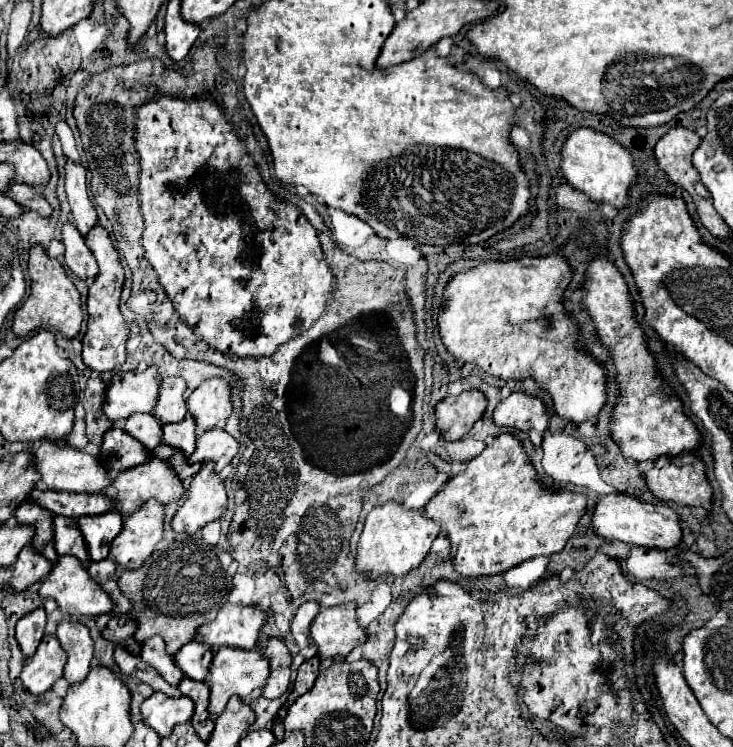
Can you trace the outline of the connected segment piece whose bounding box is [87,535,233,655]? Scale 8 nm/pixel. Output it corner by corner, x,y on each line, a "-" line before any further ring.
177,535
171,541
171,549
155,549
153,555
145,561
145,565
137,571
123,571
117,579
117,563
113,559
91,561
87,571
89,575
105,589
105,593
113,599
113,609
109,615
127,613
137,621
137,629
133,639
143,643
145,639
159,635
165,641
167,653
175,655
185,643
189,643
203,623
211,621
217,611
225,605
227,595
231,591
231,577
227,575
227,567
233,563
227,551
219,551
213,545
205,545
201,539

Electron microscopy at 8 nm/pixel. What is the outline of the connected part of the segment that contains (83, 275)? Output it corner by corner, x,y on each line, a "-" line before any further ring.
65,223
61,237
65,245
65,265
71,269
71,273
79,279
93,279
99,271
97,261
85,245
81,233
77,233
77,227
73,223

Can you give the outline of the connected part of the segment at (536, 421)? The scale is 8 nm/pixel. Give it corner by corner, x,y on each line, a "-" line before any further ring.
517,391
495,407
493,421
499,427
509,427
517,433
527,435
531,445
539,447
543,431
549,425
549,415
541,399

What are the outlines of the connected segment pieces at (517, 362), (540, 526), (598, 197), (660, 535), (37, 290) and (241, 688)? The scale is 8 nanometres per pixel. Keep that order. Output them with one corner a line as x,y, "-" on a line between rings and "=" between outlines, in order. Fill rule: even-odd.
549,255
549,257
523,257
523,259
515,259
515,261
487,261
487,263
481,263
469,271
461,271
461,273
455,273
447,283
445,283
445,289
443,289
443,305
441,305
441,311
439,311
439,335
441,335
441,341
443,345
447,347
447,351
455,357
455,361
461,361
461,363
475,363
477,369
481,369
483,373
491,375
491,377
497,377
497,379
515,379
515,381
521,381
521,379
527,379
527,377
533,377
537,385
541,385
545,391
549,391
549,395
553,397
553,409
555,413
561,417
561,419
567,419
567,421
573,421
573,423
581,423
581,421
587,421
591,417
595,417
599,413
599,409
603,407
605,399
607,399
607,393
605,393
605,373
601,369
601,365
597,361
593,361
589,355
581,353
577,349
577,327
573,325
571,319
565,317
563,313
563,305
561,305
561,297
563,297
563,291
567,287
571,279
571,269
567,265
567,261
561,257
561,255
-
555,315
555,321
561,321
561,323
555,323
555,327
549,323
549,317
=
499,435
477,457
467,461
465,471
449,477
449,481
423,507
423,513
437,521
451,541
451,565
463,577
481,577
503,573
523,561
553,555
561,551
573,535
579,517
585,513
585,497
571,491
543,489
537,471
525,455
521,443
513,435
=
581,127
575,129
561,147
561,175
575,189
589,195
595,203
609,203
613,207
627,205
627,189
637,181
637,171
633,169
633,159
627,149
623,149
615,139
=
625,493
599,497
595,511
591,515
591,527
597,537
617,539
617,541
623,541
627,545
637,545
637,547
669,549
669,547
679,545
681,541
679,517
673,513
669,505
643,503
643,501
637,501
635,497
627,497
=
33,245
31,247
31,255
29,255
29,269
27,269
27,273
29,273
29,279
31,279
31,295
15,311
13,333
17,337
25,337
29,331
33,331
33,329
49,323
63,337
73,339
79,333
79,329
81,329
83,311
81,311
79,291
75,289
73,281
67,277
63,265
59,261
47,257
47,253
45,253
45,249
41,245
=
221,647
213,657
209,675
205,679
205,683
209,685
209,691
211,691
209,707
207,707
209,717
215,719
225,709
229,697
233,697
233,695
237,695
245,701
253,689
265,685
267,675
269,675
269,661
261,653
257,653
257,649
243,651
243,649
235,649
235,647

